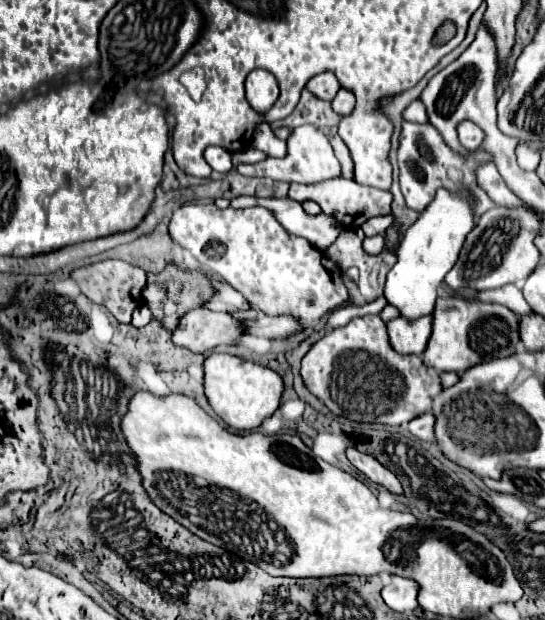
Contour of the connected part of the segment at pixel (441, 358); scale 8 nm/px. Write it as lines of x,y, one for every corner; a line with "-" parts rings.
437,298
433,310
433,334
423,352
423,362
439,372
451,370
461,374
477,364
513,356
519,348
525,350
519,332
519,316
507,306
481,300
467,302
461,298

